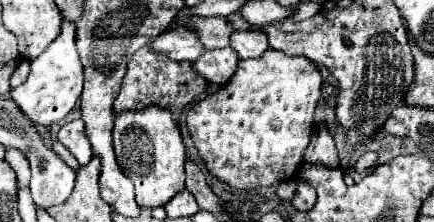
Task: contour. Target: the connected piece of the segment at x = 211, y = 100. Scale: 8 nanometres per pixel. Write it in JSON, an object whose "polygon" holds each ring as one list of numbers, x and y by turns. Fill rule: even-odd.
{"polygon":[[267,48,259,60,239,60,235,76,187,112,189,134,209,174,237,190,263,188,293,180,303,164,303,152,315,132,313,114,321,98,321,86,323,78,319,68,303,56,287,56,285,52]]}

